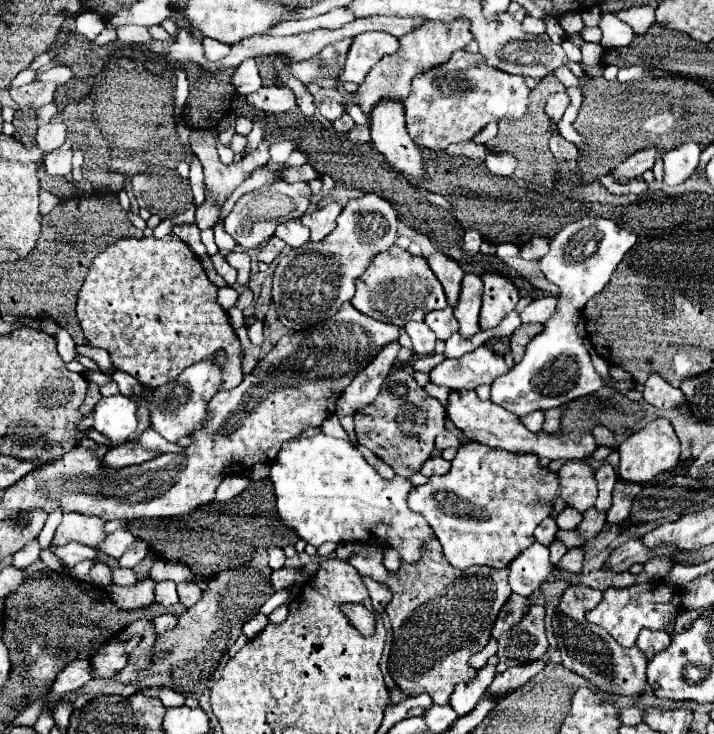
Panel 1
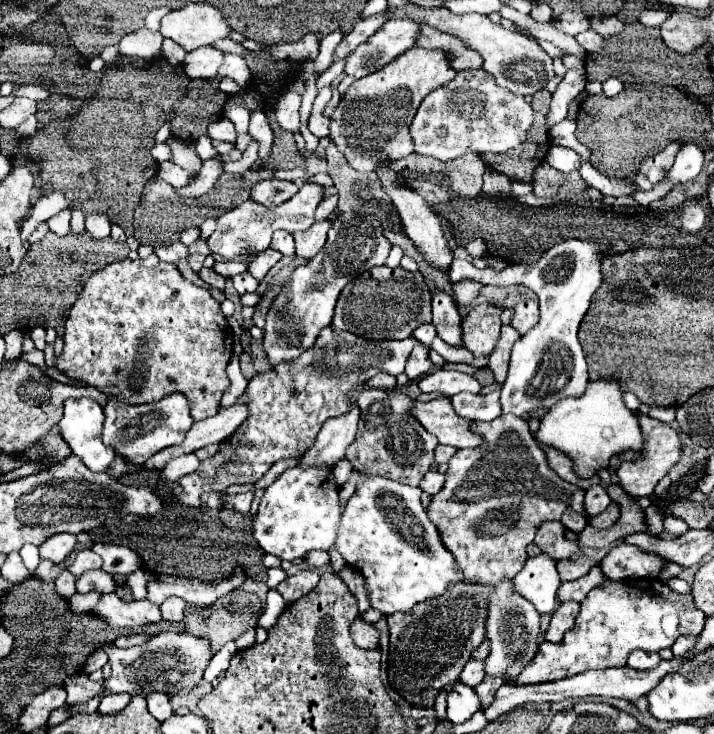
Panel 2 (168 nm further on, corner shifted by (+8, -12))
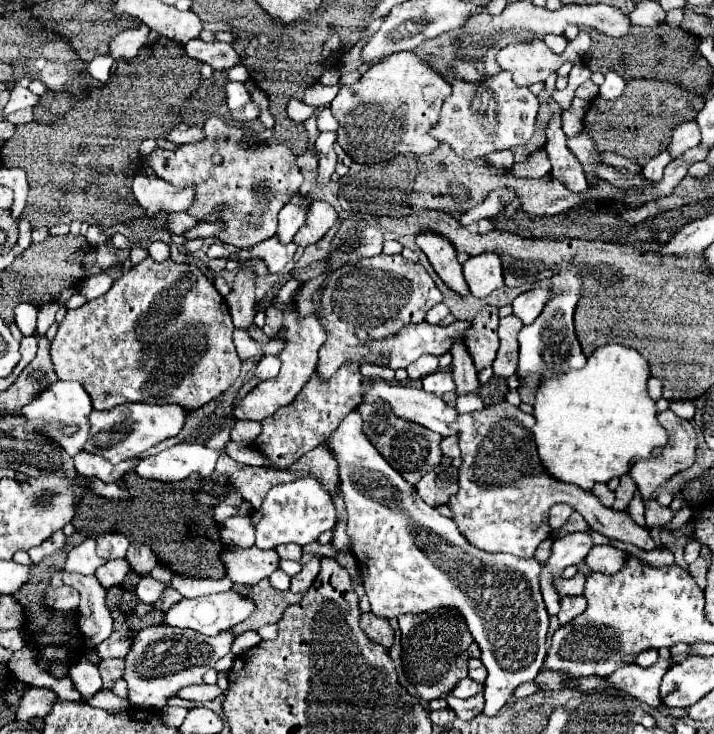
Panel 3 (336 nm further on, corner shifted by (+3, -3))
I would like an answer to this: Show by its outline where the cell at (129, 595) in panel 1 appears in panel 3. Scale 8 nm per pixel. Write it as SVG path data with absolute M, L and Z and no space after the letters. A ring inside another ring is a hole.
M226 547L220 557L225 565L226 576L239 585L259 583L277 569L279 561L279 555L275 551L265 551L259 547Z

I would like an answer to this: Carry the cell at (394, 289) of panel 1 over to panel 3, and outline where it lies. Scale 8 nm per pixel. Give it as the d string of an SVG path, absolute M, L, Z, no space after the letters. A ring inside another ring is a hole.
M383 253L359 259L357 263L347 263L323 279L321 275L307 279L293 297L299 317L315 313L313 305L315 293L319 295L321 303L317 315L327 331L327 341L319 349L319 363L317 363L317 375L321 381L327 381L343 365L343 359L373 365L367 341L391 337L409 323L425 321L427 311L437 303L441 303L443 299L441 291L435 287L433 279L429 277L429 273L421 263L407 261L403 255L383 255Z

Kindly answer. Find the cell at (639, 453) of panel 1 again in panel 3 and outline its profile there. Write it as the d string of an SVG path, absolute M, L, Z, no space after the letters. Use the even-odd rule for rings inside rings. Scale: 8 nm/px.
M669 409L663 411L663 413L659 413L657 419L659 419L659 423L665 427L665 431L667 431L667 435L669 435L667 447L663 447L663 449L661 449L661 455L657 455L657 457L649 457L649 459L637 461L637 463L631 467L631 471L629 471L629 475L631 475L633 481L637 483L639 493L641 493L641 497L643 497L645 501L649 501L649 499L653 497L653 493L655 493L661 485L665 485L675 473L681 473L681 471L689 469L689 467L695 463L697 433L695 433L693 425L691 425L689 421L677 417L677 415L675 415L673 411L669 411Z

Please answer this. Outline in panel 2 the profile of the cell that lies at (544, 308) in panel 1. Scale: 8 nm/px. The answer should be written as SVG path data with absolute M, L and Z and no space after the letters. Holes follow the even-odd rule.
M526 300L526 302L520 302L520 304L514 308L512 326L514 326L520 334L526 334L528 330L532 330L532 328L536 326L536 320L540 320L540 316L538 316L538 302Z

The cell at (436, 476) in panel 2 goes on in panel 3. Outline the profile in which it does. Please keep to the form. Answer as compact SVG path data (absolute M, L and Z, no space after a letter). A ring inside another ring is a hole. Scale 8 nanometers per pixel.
M439 465L415 485L415 491L431 507L447 505L449 497L459 491L459 469L453 465Z

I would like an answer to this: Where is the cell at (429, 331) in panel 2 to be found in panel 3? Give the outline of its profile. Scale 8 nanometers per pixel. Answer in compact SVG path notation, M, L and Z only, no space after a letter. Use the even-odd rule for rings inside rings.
M439 303L437 307L433 307L433 309L427 313L425 321L427 321L427 323L441 323L441 319L445 319L447 315L449 315L447 305L445 305L445 303Z

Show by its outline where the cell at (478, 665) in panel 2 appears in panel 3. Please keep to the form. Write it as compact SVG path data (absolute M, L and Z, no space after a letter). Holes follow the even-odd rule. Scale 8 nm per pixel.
M469 659L469 677L473 681L479 681L479 683L485 681L487 671L485 671L485 667L483 667L483 663L479 659Z

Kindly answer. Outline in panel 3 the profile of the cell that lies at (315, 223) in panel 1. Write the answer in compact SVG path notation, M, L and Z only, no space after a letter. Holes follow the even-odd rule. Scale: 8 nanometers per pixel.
M313 201L311 209L307 213L307 221L297 231L297 235L293 237L293 241L297 245L301 245L301 247L313 245L313 243L317 243L331 229L331 225L335 221L337 221L337 213L335 213L335 209L329 203L325 203L325 201Z

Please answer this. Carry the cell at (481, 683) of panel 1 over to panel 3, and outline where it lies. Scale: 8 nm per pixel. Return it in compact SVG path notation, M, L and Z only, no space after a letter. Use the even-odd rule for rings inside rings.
M465 677L465 679L461 679L461 681L457 683L457 687L453 689L453 695L459 697L459 699L469 699L469 697L481 693L481 691L483 691L483 685L481 685L481 683Z

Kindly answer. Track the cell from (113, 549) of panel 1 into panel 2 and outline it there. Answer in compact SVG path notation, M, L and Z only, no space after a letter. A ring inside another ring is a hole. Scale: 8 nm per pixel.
M84 548L84 550L80 550L80 552L76 554L76 560L72 562L72 566L70 566L68 570L70 570L74 576L78 576L78 574L84 572L84 570L98 570L98 568L102 568L100 556L96 556L94 550Z

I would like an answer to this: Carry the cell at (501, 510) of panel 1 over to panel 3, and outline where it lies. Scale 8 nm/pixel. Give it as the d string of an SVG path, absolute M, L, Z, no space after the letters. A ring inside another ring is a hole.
M509 403L485 407L481 411L459 415L453 429L459 431L459 449L463 465L459 467L459 493L449 499L449 509L463 537L491 553L511 553L523 559L533 557L537 545L547 537L547 513L555 503L567 503L587 521L591 531L609 539L633 543L643 551L653 551L655 543L647 529L633 523L623 511L613 511L599 503L591 491L561 483L541 469L531 431L519 425L523 413Z

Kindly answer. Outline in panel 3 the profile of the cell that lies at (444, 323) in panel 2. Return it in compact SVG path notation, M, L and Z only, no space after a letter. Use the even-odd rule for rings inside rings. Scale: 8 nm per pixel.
M457 343L453 345L451 355L453 355L451 373L453 373L453 381L457 381L457 395L477 393L479 391L477 369L473 365L473 359L467 353L467 347L463 343Z

